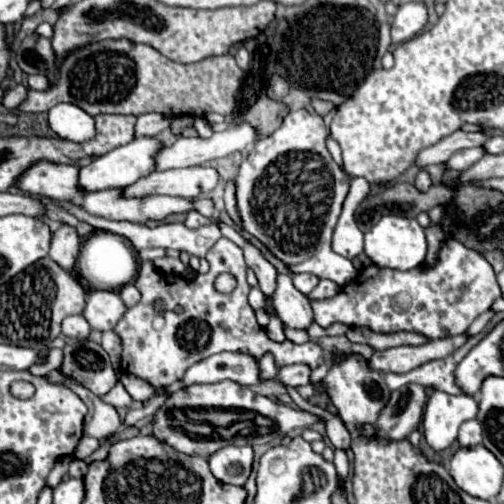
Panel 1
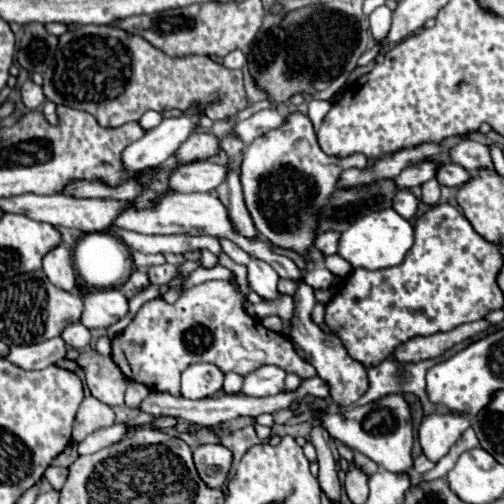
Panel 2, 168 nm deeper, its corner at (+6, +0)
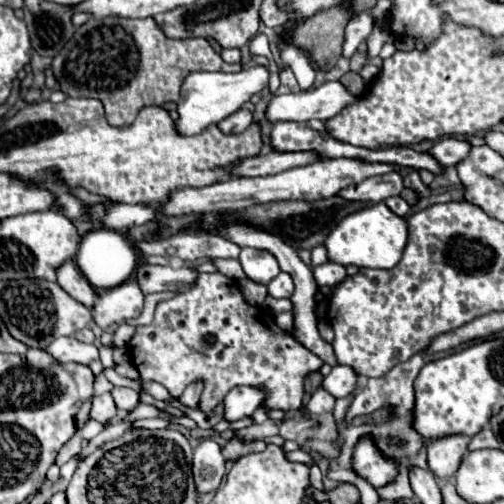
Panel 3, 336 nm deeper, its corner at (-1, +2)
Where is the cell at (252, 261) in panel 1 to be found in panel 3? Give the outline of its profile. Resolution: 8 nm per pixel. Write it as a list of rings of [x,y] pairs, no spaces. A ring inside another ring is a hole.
[[[239,109],[233,115],[229,115],[217,123],[217,127],[229,135],[231,133],[243,133],[249,125],[251,125],[251,111],[247,111],[247,109]]]

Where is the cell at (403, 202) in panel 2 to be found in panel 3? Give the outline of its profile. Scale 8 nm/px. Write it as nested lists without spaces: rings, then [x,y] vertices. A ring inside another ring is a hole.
[[[389,197],[387,201],[385,201],[385,205],[395,213],[395,215],[399,215],[399,217],[407,217],[409,213],[411,213],[411,205],[403,199],[403,197]]]

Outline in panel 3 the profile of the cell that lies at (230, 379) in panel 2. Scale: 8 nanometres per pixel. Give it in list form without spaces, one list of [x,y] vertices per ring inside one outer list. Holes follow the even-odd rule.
[[[141,381],[141,385],[143,385],[143,389],[145,391],[149,391],[155,399],[161,399],[161,401],[177,401],[163,385],[159,385],[159,383],[149,383],[149,381]]]

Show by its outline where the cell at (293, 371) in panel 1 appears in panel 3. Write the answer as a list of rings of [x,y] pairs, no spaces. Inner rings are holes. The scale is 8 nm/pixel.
[[[235,387],[231,389],[223,403],[225,403],[225,419],[227,421],[237,421],[245,415],[253,415],[255,409],[263,405],[267,397],[267,391],[263,387]]]

